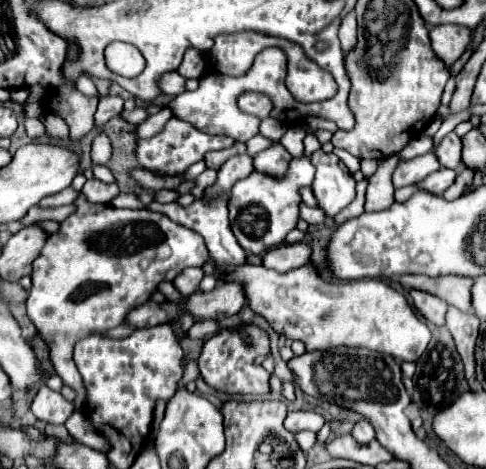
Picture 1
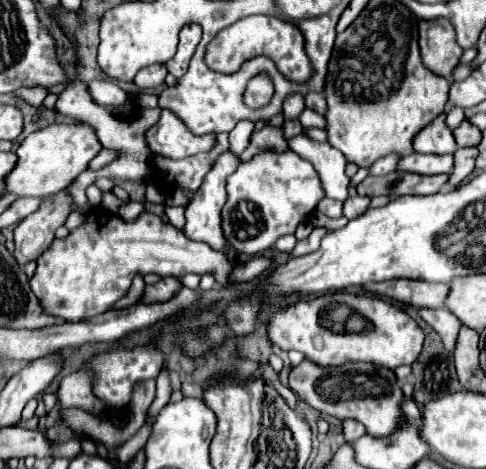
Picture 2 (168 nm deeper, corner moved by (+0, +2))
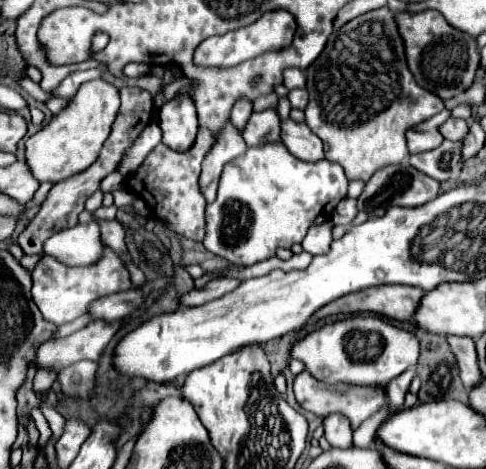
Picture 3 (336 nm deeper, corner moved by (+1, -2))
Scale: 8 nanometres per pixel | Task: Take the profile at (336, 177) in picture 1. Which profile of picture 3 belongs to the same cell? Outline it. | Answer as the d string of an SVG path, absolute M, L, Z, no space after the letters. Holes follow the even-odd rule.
M292 119L282 121L282 143L286 149L302 161L322 161L322 141L308 129L306 123L294 123Z

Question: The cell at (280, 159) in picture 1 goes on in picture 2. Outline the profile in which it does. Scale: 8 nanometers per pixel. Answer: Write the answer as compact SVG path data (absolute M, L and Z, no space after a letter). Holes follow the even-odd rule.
M265 123L263 129L255 131L251 135L251 141L249 141L249 147L239 155L241 161L249 161L253 159L257 153L263 153L263 151L285 151L289 149L287 147L287 141L283 137L283 127L271 127L269 123Z

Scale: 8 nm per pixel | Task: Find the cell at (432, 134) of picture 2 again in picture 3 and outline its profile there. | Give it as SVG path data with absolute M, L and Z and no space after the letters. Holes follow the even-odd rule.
M444 109L438 115L430 117L428 121L424 121L424 123L408 129L408 133L406 133L408 151L410 153L424 153L424 151L432 151L432 149L440 147L442 141L444 141L444 137L442 137L442 133L438 129L440 129L440 125L448 117L450 117L450 111Z

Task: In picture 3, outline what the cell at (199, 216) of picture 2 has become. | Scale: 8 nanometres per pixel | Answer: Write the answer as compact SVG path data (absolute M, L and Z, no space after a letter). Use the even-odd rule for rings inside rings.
M228 123L222 133L216 137L216 145L210 149L202 163L202 175L199 177L199 186L202 195L206 197L206 203L212 203L216 199L216 187L220 173L224 165L240 155L246 153L246 143L242 135Z

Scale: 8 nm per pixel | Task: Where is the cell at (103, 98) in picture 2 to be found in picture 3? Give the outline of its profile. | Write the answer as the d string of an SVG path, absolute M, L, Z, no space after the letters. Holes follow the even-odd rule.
M104 79L84 83L72 97L70 105L54 115L54 119L44 125L38 133L26 139L26 165L38 183L60 183L84 169L88 169L106 141L110 127L116 119L120 107L118 89Z

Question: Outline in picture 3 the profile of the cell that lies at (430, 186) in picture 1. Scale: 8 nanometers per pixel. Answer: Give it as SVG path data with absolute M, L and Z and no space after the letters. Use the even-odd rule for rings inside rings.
M404 161L400 165L388 165L370 177L362 195L358 197L358 209L370 213L370 217L380 217L392 205L418 207L418 205L424 205L424 203L432 201L434 197L438 197L438 193L440 193L440 181L416 171L410 163Z

